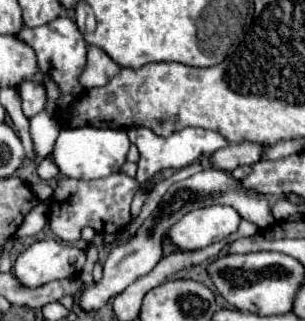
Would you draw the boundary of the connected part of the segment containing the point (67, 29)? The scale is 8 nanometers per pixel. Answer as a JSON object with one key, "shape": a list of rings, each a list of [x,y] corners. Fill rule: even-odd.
{"shape":[[[60,16],[60,18],[52,20],[50,24],[44,24],[44,26],[38,26],[38,28],[24,28],[18,34],[18,40],[22,40],[24,44],[28,44],[36,52],[40,72],[44,76],[48,76],[58,86],[58,90],[62,94],[74,94],[74,96],[78,96],[80,92],[84,92],[84,88],[80,84],[80,74],[86,68],[86,50],[88,50],[88,44],[86,44],[84,36],[80,34],[78,26],[70,18]]]}

